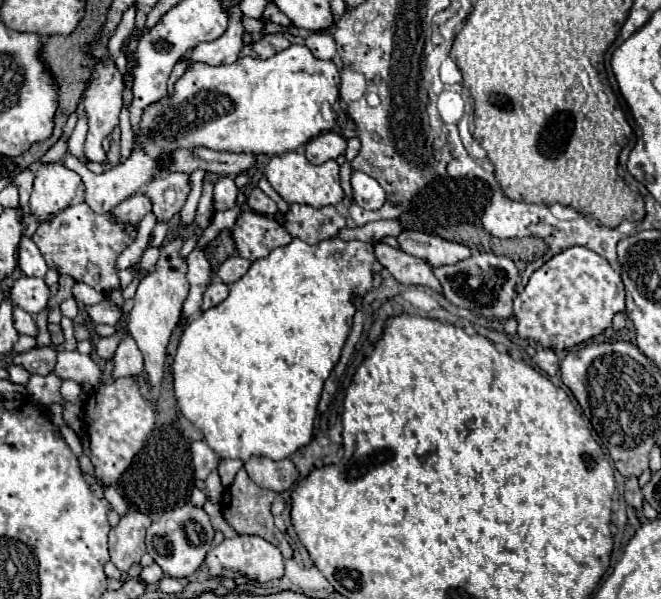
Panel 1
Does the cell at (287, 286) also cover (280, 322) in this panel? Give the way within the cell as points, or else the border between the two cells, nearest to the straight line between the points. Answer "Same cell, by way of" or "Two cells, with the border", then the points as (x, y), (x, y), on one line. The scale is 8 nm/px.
Same cell, by way of (279, 303)

